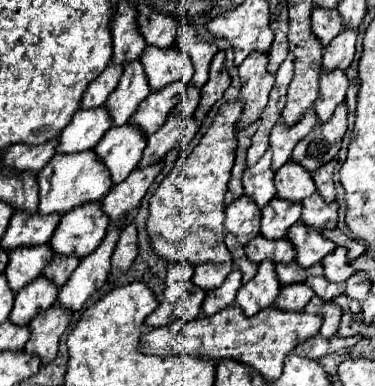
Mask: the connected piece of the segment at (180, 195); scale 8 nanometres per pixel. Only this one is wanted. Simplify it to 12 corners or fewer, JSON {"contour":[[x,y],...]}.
{"contour":[[224,104],[150,198],[154,252],[206,292],[234,268],[224,194],[244,104]]}

